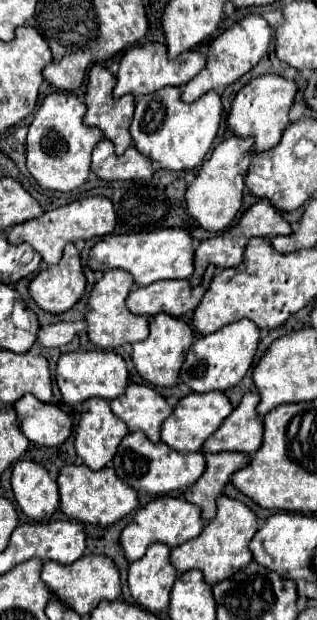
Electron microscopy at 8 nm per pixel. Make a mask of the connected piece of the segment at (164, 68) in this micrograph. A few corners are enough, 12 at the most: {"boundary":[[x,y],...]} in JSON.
{"boundary":[[164,42],[130,46],[114,98],[182,88],[206,66],[202,52],[168,58]]}

